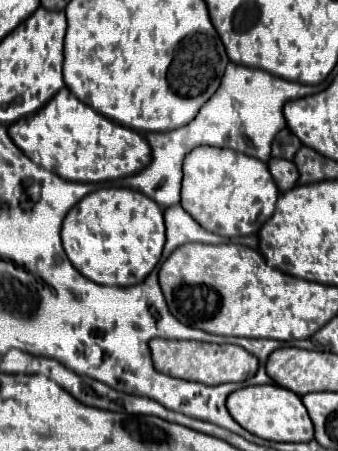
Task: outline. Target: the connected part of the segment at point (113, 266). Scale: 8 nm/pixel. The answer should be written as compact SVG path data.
M101 188L87 194L79 200L63 220L61 240L67 258L71 264L95 284L105 286L133 286L147 278L147 274L155 268L161 260L161 250L165 244L165 224L163 224L163 210L157 202L147 198L145 194L129 188Z

